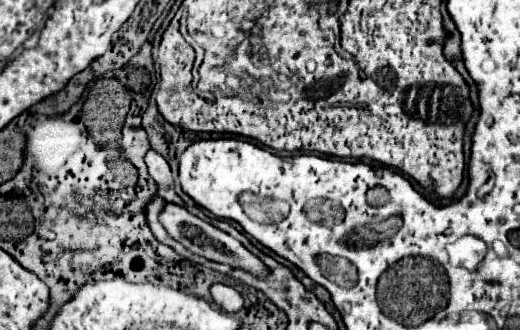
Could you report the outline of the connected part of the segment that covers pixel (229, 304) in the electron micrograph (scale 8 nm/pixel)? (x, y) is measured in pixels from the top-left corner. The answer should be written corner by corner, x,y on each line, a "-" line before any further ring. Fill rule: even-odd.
214,284
212,286
212,298
216,304
220,304
226,312
236,312
243,307
243,297
234,290
234,287
224,284

